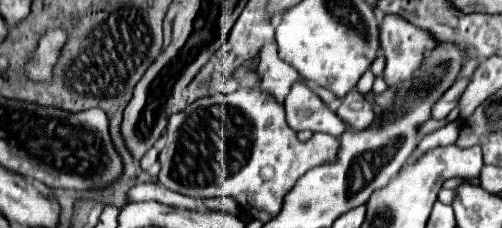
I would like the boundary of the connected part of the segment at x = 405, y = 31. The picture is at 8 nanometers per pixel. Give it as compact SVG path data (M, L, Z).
M385 16L383 24L379 28L379 44L385 54L385 70L383 70L383 80L387 84L399 84L405 80L411 80L413 74L423 66L425 62L425 52L437 48L437 38L423 28L417 28L415 24L409 24L407 20L401 20L401 16Z

